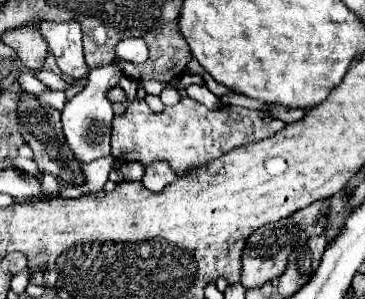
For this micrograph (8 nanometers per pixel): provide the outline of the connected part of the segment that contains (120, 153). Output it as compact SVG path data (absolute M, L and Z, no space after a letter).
M135 98L133 102L129 102L127 110L123 114L115 114L111 122L111 156L121 162L139 162L143 166L164 160L178 176L182 176L187 170L200 167L224 154L220 152L227 150L228 153L241 146L239 138L245 140L245 132L247 140L253 143L275 134L281 128L283 128L281 120L263 116L263 112L259 110L239 106L223 106L219 110L207 110L203 108L203 104L193 102L191 98L183 98L175 106L165 106L161 114L153 114L145 104L145 100Z

